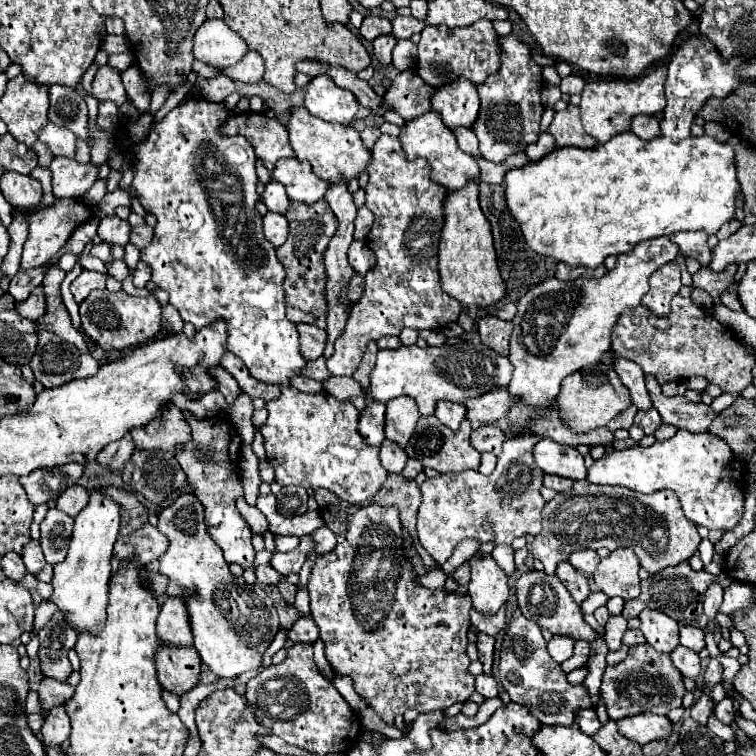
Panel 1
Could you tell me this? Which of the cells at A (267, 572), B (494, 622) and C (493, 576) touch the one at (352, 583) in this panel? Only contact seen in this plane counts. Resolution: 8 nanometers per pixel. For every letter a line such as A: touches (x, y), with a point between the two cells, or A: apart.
A: apart
B: touches (469, 616)
C: touches (470, 600)

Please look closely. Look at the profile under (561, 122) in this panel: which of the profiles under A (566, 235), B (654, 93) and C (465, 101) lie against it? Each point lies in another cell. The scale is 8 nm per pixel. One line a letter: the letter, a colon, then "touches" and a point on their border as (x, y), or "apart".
A: touches (577, 146)
B: touches (583, 127)
C: apart

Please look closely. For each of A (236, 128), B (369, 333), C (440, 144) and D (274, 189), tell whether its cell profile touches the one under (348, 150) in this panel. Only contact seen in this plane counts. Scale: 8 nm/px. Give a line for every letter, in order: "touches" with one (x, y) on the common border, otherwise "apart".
A: touches (289, 140)
B: touches (370, 161)
C: apart
D: apart

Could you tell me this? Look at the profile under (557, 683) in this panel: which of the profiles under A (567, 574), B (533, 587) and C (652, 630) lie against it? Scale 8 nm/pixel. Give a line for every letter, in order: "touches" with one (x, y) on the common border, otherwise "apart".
A: apart
B: touches (529, 619)
C: apart

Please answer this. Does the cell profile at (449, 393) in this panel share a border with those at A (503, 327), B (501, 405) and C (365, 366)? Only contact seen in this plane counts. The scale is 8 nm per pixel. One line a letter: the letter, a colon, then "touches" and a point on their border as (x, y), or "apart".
A: touches (494, 351)
B: touches (486, 393)
C: touches (372, 369)

